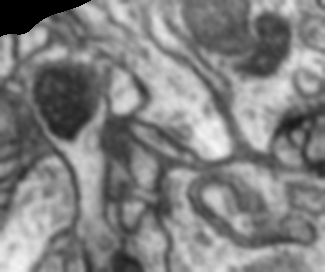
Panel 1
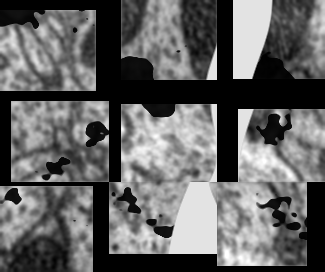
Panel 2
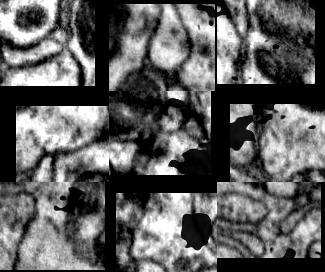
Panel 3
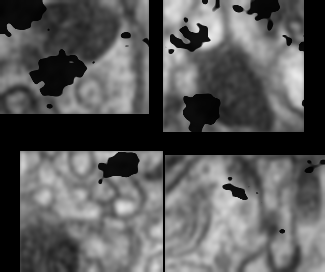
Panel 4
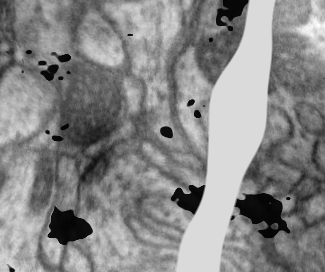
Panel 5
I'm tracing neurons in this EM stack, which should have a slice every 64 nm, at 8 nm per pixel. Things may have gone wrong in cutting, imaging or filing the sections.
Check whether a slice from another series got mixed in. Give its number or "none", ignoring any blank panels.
2

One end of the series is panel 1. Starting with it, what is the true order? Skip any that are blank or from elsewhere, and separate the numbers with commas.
1, 3, 4, 5

